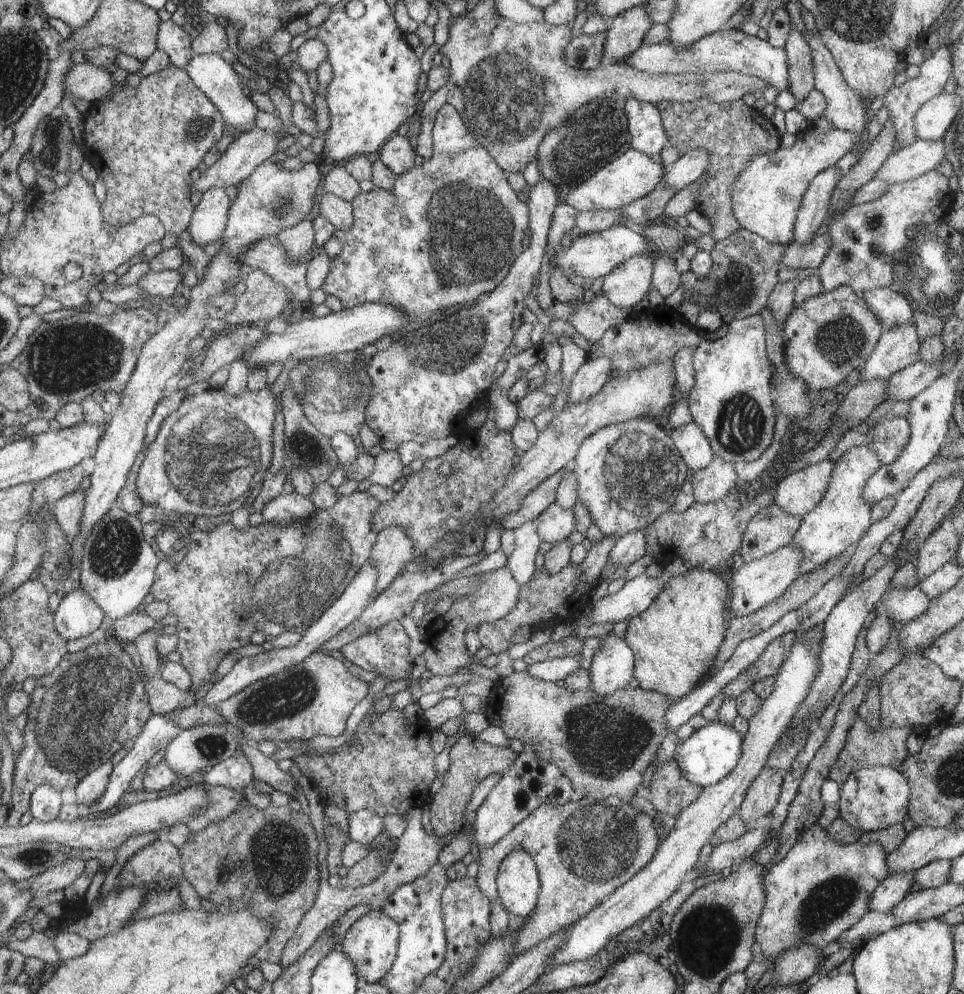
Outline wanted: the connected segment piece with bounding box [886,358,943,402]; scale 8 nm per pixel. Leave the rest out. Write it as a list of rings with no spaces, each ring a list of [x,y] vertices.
[[[943,358],[934,363],[925,363],[922,360],[917,360],[900,372],[895,372],[887,380],[886,400],[908,402],[918,396],[942,374],[940,372],[942,361]]]

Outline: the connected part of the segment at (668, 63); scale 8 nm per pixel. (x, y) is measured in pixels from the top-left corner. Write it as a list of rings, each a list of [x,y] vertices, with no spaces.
[[[736,29],[720,30],[712,35],[703,36],[692,47],[675,47],[672,43],[659,45],[642,43],[624,63],[653,75],[709,75],[716,71],[734,71],[763,78],[769,86],[774,86],[779,91],[789,90],[786,51],[774,48],[767,40]]]

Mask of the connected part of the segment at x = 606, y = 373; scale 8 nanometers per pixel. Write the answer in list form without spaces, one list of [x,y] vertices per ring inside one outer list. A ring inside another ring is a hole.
[[[598,357],[586,360],[575,372],[568,389],[568,405],[592,398],[608,382],[611,372],[610,359]]]

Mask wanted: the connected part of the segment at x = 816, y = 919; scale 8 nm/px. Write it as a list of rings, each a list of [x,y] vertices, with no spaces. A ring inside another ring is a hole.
[[[812,825],[801,834],[800,840],[789,850],[785,859],[770,866],[770,872],[765,875],[766,902],[759,916],[759,927],[756,928],[756,944],[762,956],[772,964],[771,958],[778,958],[789,948],[802,943],[809,943],[817,949],[828,946],[870,911],[871,896],[888,874],[888,853],[880,844],[862,844],[857,840],[849,845],[841,845],[832,840],[820,825]]]

